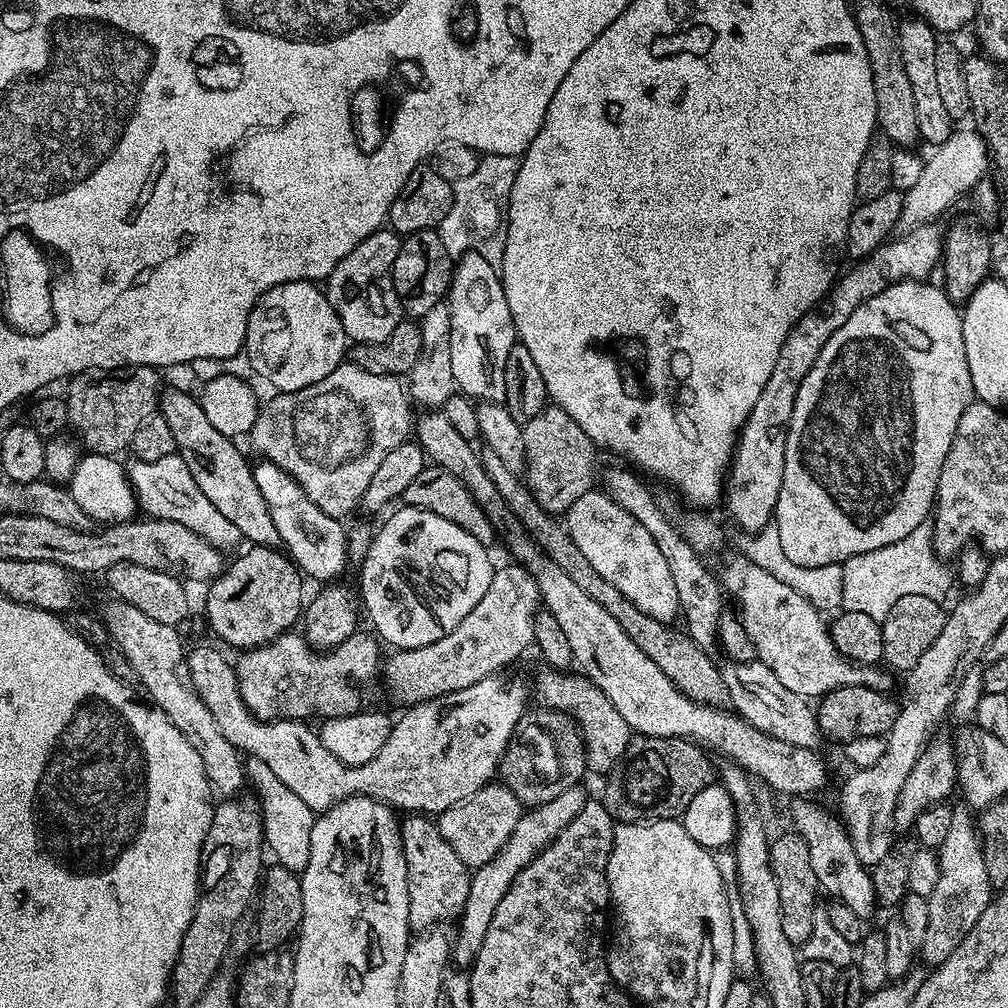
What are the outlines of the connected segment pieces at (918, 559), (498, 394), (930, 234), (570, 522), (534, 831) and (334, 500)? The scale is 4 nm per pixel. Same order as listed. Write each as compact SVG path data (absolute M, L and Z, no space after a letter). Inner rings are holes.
M924 521L899 542L845 560L840 568L843 574L840 583L843 600L841 607L845 611L867 614L870 618L882 622L895 602L907 595L919 594L925 595L926 598L945 601L952 584L954 586L953 573L948 572L943 565L945 563L937 555L920 556L920 552L916 552L916 556L912 556L912 552L908 552L912 544L928 544L928 540L920 536L920 526L928 528L930 525L932 525L931 521ZM892 552L900 552L900 556L892 556ZM904 552L908 552L908 556L904 556Z
M477 252L459 257L452 269L452 285L448 288L446 303L450 306L450 367L454 369L457 389L476 402L503 401L506 358L510 358L510 350L517 344L518 337L497 265L486 262Z
M933 222L918 226L913 232L905 232L897 237L898 240L894 238L882 244L868 259L861 260L852 266L848 273L845 271L837 279L832 291L826 297L828 309L825 312L813 310L807 316L803 316L790 330L786 342L782 342L782 346L778 350L778 362L774 362L774 374L770 374L766 386L762 386L762 394L758 394L758 402L754 402L754 410L750 410L744 427L740 429L740 434L736 437L736 449L732 452L732 463L728 466L724 486L723 507L728 507L729 514L745 528L745 533L759 532L767 524L773 523L778 494L782 486L784 451L788 437L787 426L794 414L794 398L798 394L798 386L802 386L806 374L810 374L810 366L814 366L814 362L818 362L818 354L822 354L822 346L826 346L826 342L830 342L830 338L840 329L842 322L846 322L846 318L850 318L850 314L854 314L854 310L858 310L860 304L882 294L882 290L886 290L889 284L897 284L903 280L927 281L931 277L928 275L935 268L937 271L942 260L942 228L940 232L940 226L939 223Z
M593 490L582 494L570 506L566 513L566 527L570 538L574 538L574 546L582 550L582 558L613 584L625 598L642 614L660 620L664 624L672 624L681 615L678 590L674 590L674 578L670 574L670 566L666 566L666 558L662 558L662 550L650 538L646 526L628 514L608 497L603 490Z
M580 786L568 788L562 794L558 794L558 798L525 811L518 826L514 826L514 834L510 834L506 846L502 846L502 850L498 850L498 854L494 854L490 862L471 873L470 894L466 894L466 906L458 917L460 929L457 930L456 936L454 932L454 939L450 944L450 960L453 965L456 964L457 969L471 969L472 961L478 958L478 950L482 950L482 938L486 938L486 930L494 918L494 910L498 902L502 902L506 890L510 890L514 878L518 878L520 871L547 844L554 842L554 838L558 838L558 834L562 834L562 830L566 830L570 822L574 822L578 810L582 810L582 806L590 799L589 793L584 793L582 789Z
M345 362L339 364L330 374L326 374L326 378L322 378L322 382L314 382L314 386L306 386L297 392L276 392L272 399L259 409L250 433L252 448L257 452L257 457L269 460L274 466L291 474L298 482L298 486L302 486L302 490L306 492L306 498L310 498L310 502L314 502L314 506L318 506L318 510L330 514L330 518L343 521L344 516L350 515L354 510L357 511L362 494L366 494L366 486L370 486L370 481L374 479L378 465L382 463L382 458L386 458L386 454L390 454L390 450L394 450L394 446L405 443L413 435L414 411L412 412L411 407L413 408L413 405L410 403L405 385L397 377L370 374L350 362Z

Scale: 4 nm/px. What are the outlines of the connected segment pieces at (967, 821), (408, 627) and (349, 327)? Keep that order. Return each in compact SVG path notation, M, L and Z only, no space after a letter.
M958 804L952 808L950 830L938 849L938 883L934 886L934 894L927 897L929 921L926 923L925 936L918 942L919 959L925 960L923 963L928 966L946 962L946 958L954 954L958 942L962 942L962 938L966 938L966 934L974 930L974 922L982 918L994 895L990 874L986 870L982 833L978 827L977 817L970 811L968 804Z
M400 506L381 528L375 529L370 550L358 568L358 596L363 611L364 608L368 611L376 627L375 635L385 645L393 644L391 647L396 650L430 646L430 642L446 638L446 634L450 634L454 626L458 626L458 622L462 622L462 618L466 618L466 614L470 614L470 610L482 602L482 594L486 594L486 589L490 587L494 563L488 557L488 551L485 545L478 542L478 538L474 538L474 534L466 534L462 526L454 526L454 522L424 509Z
M385 226L354 246L354 250L350 250L350 254L346 254L346 258L342 258L328 275L326 295L349 341L357 344L382 342L382 338L390 338L400 324L402 309L392 281L392 267L394 258L398 258L400 241L401 237L391 227Z

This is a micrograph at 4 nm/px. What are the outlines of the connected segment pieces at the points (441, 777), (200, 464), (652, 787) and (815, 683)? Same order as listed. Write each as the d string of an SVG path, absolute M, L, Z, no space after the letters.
M204 644L201 648L196 648L187 653L186 656L186 667L188 672L188 679L190 679L194 691L202 698L202 702L210 710L210 714L214 714L214 722L218 722L218 730L222 730L222 734L226 738L226 742L230 742L235 746L241 753L247 754L248 756L257 756L266 762L272 770L274 775L282 782L283 785L288 786L294 794L298 794L299 798L302 798L303 802L306 802L306 806L310 808L315 814L322 813L328 808L333 808L338 802L342 802L346 798L351 796L373 796L375 800L381 800L384 804L391 806L393 809L401 810L408 814L439 814L450 810L450 806L454 806L458 802L462 802L462 798L470 798L470 794L478 794L478 790L482 790L482 786L493 783L494 777L497 775L500 767L500 759L504 757L504 751L508 749L508 743L510 738L514 734L514 730L518 726L518 722L524 717L526 711L526 705L528 696L530 700L530 692L524 689L524 684L520 680L503 680L503 675L497 674L495 676L487 676L482 678L482 682L474 682L474 686L466 686L466 690L454 690L450 694L445 696L435 696L433 700L423 700L421 704L414 704L403 709L404 712L400 716L400 721L396 720L391 725L389 730L389 737L386 738L386 742L383 743L382 748L374 754L373 758L366 762L364 765L346 765L338 758L334 756L323 745L319 735L315 731L308 729L307 723L299 720L273 720L271 722L265 722L259 720L255 714L250 711L246 706L246 702L242 702L242 694L238 690L238 682L236 681L236 670L233 661L227 660L222 653L219 652L219 647L211 648L210 645Z
M164 390L158 397L158 412L164 417L166 426L170 426L170 434L176 443L176 452L181 456L183 467L190 470L194 482L198 482L198 490L210 498L214 510L220 511L221 514L229 521L238 526L241 537L249 545L259 546L261 548L276 548L280 544L280 535L278 529L274 526L274 518L270 518L266 498L262 498L262 490L258 490L258 482L254 482L252 477L253 465L248 464L248 460L242 453L236 449L237 441L227 437L226 434L220 434L214 429L213 423L206 418L199 399L195 396L181 390Z
M639 734L633 735L632 741L628 744L628 749L626 750L624 757L620 759L619 764L617 764L611 772L607 773L606 780L608 780L608 785L604 788L602 803L608 807L608 813L612 815L613 821L622 824L643 824L654 820L675 820L680 818L698 792L704 787L708 787L713 784L713 782L717 779L718 768L715 763L712 765L711 758L713 759L713 757L709 755L709 753L705 751L701 745L690 740L682 740L675 736L671 736L670 738L658 738L657 736L641 736Z
M737 554L725 566L722 588L729 597L732 595L736 599L735 607L744 622L744 629L754 642L756 659L778 674L778 682L782 682L786 690L794 690L794 694L798 695L802 692L817 692L820 698L836 688L855 684L885 694L893 691L891 671L847 660L834 646L829 625L826 620L824 624L820 617L823 615L818 609L805 596L798 594L794 586L786 586L786 582L770 574L770 570L762 570L762 566L747 556Z

